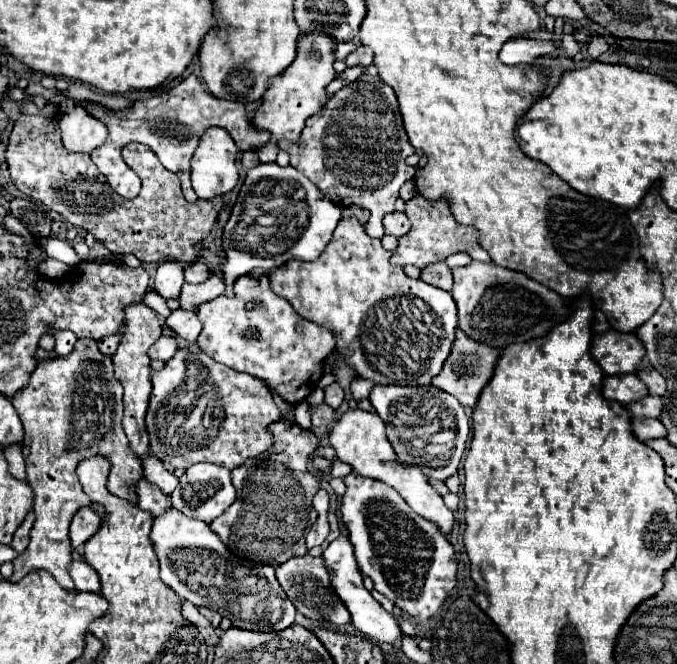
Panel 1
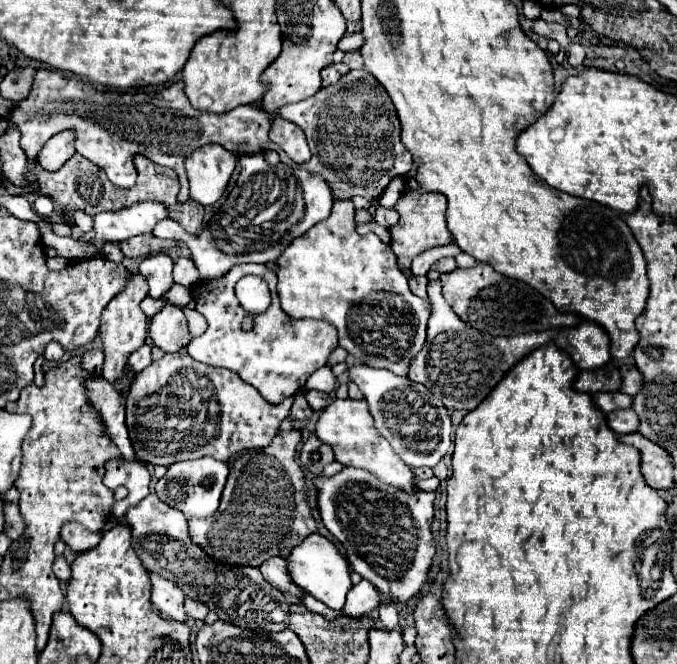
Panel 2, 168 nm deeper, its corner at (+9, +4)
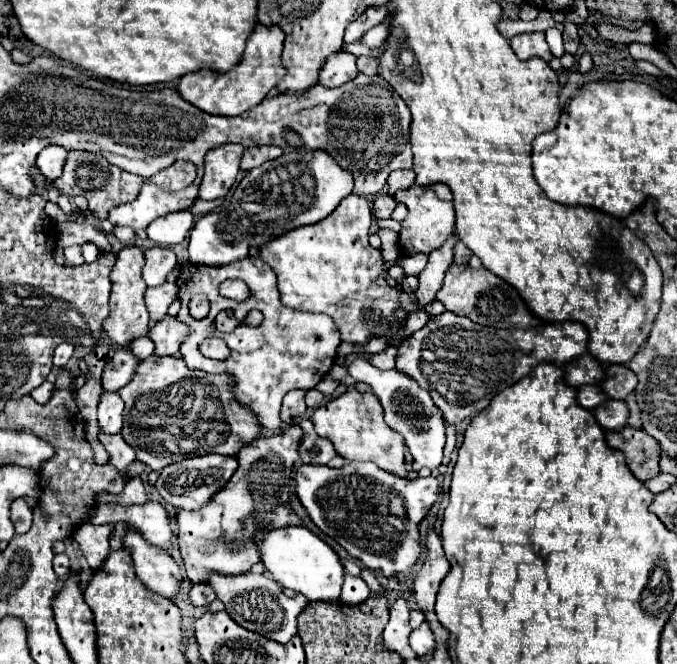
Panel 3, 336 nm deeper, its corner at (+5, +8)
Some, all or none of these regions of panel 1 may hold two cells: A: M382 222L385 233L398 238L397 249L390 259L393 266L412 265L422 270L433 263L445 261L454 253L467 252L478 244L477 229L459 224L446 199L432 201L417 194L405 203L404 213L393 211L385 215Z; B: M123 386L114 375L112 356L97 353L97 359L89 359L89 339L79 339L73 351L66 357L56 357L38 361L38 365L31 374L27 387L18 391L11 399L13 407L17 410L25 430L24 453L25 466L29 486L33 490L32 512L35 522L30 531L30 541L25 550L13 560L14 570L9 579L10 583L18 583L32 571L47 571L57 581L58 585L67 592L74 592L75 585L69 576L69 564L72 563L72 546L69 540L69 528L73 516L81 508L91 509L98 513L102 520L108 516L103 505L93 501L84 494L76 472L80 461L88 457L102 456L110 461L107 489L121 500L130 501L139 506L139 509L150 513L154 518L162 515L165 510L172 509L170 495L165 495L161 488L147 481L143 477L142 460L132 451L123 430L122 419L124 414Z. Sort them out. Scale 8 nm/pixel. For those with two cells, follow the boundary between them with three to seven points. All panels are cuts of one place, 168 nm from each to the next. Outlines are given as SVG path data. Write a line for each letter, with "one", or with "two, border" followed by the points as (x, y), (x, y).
A: two, border (404, 211), (404, 214), (410, 221), (409, 229), (397, 237)
B: two, border (143, 477), (133, 486), (137, 500), (134, 502)

